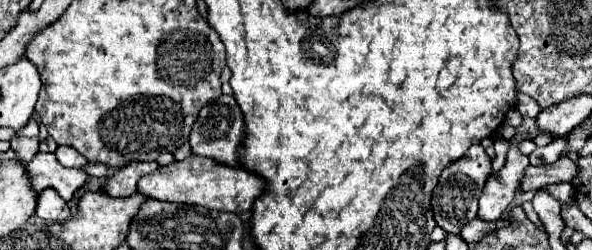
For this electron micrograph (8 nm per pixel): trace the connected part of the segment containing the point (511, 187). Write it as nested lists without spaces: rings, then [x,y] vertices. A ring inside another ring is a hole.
[[[511,147],[508,152],[505,165],[497,173],[489,175],[479,197],[479,217],[485,221],[497,221],[503,215],[521,185],[525,169],[529,167],[529,157],[517,147]]]

